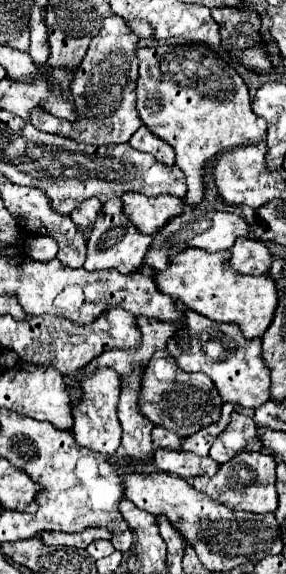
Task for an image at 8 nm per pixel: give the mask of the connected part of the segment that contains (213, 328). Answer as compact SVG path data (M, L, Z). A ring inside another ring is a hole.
M186 310L188 324L188 348L180 352L176 340L168 340L166 350L174 356L176 364L184 372L204 372L212 378L222 402L232 402L242 408L258 408L270 400L270 372L262 362L260 340L246 340L238 326L220 324L202 314Z

